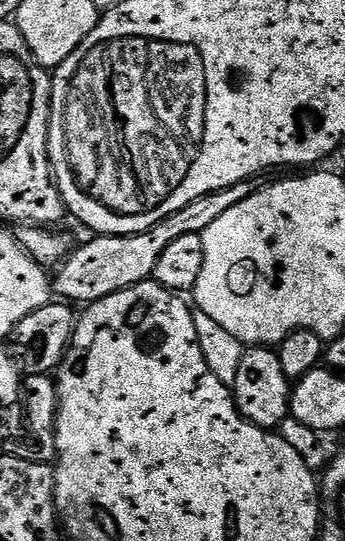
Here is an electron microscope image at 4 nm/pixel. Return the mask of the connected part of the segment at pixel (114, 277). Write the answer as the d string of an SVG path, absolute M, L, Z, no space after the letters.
M258 178L246 179L237 185L229 185L225 189L209 193L185 205L185 209L177 209L177 213L169 213L169 217L157 221L157 225L136 235L96 234L84 247L76 246L71 254L58 264L53 275L54 294L60 300L86 305L138 283L148 282L154 276L161 253L165 253L165 249L169 249L169 245L173 245L177 237L202 235L205 229L209 229L209 225L213 225L213 221L217 221L217 217L221 217L221 213L229 213L233 205L241 205L241 201L260 190L259 182Z

